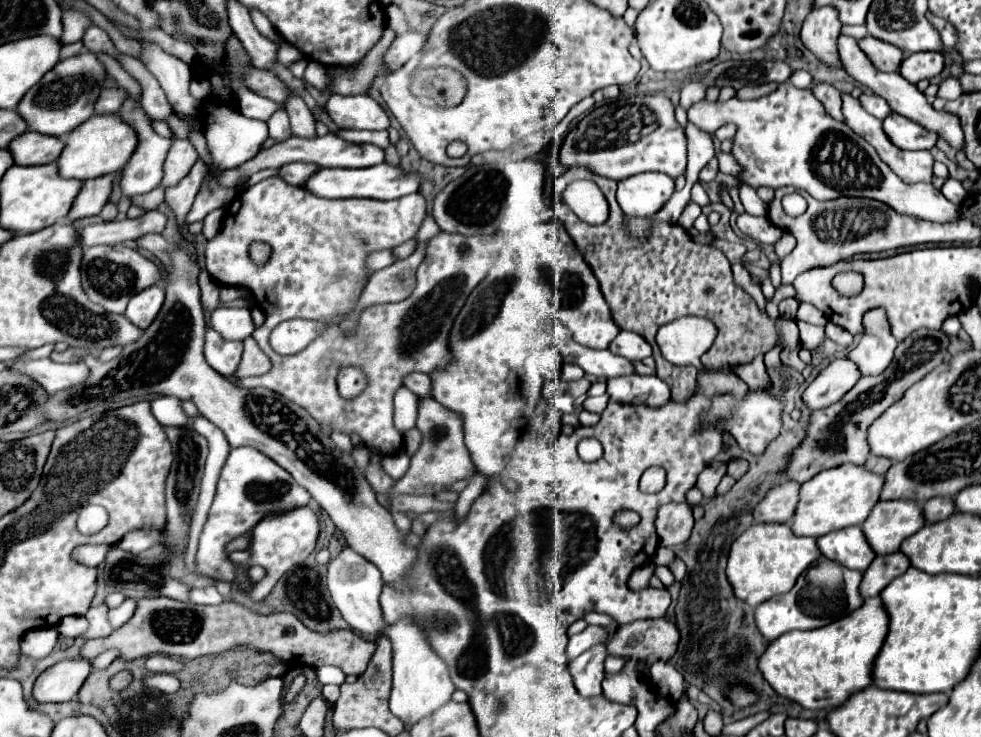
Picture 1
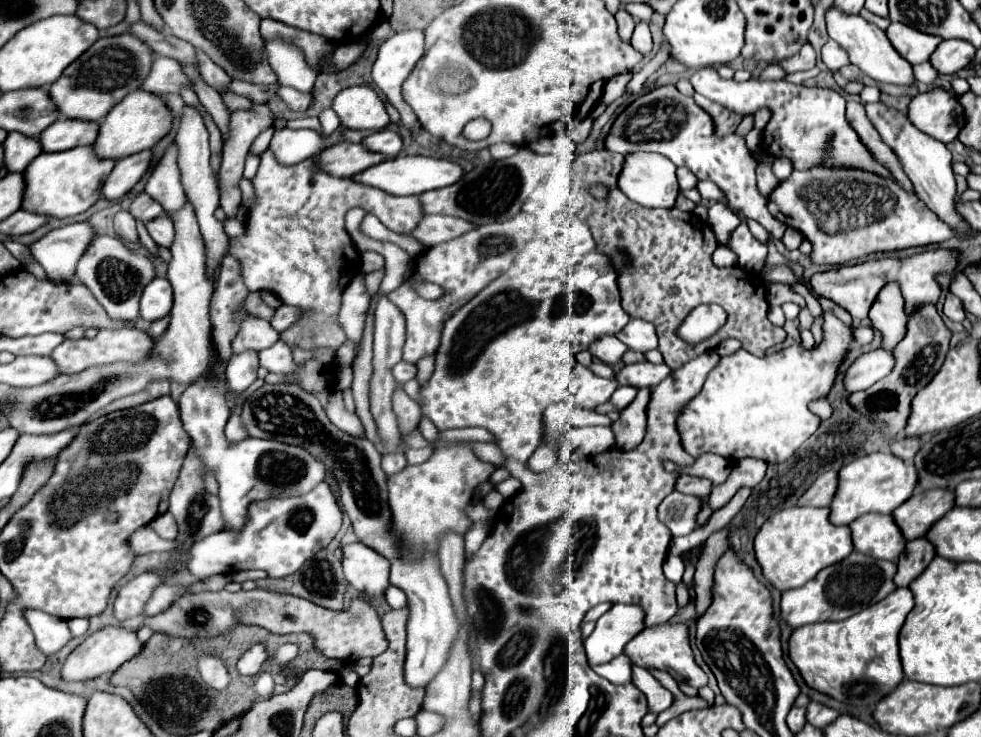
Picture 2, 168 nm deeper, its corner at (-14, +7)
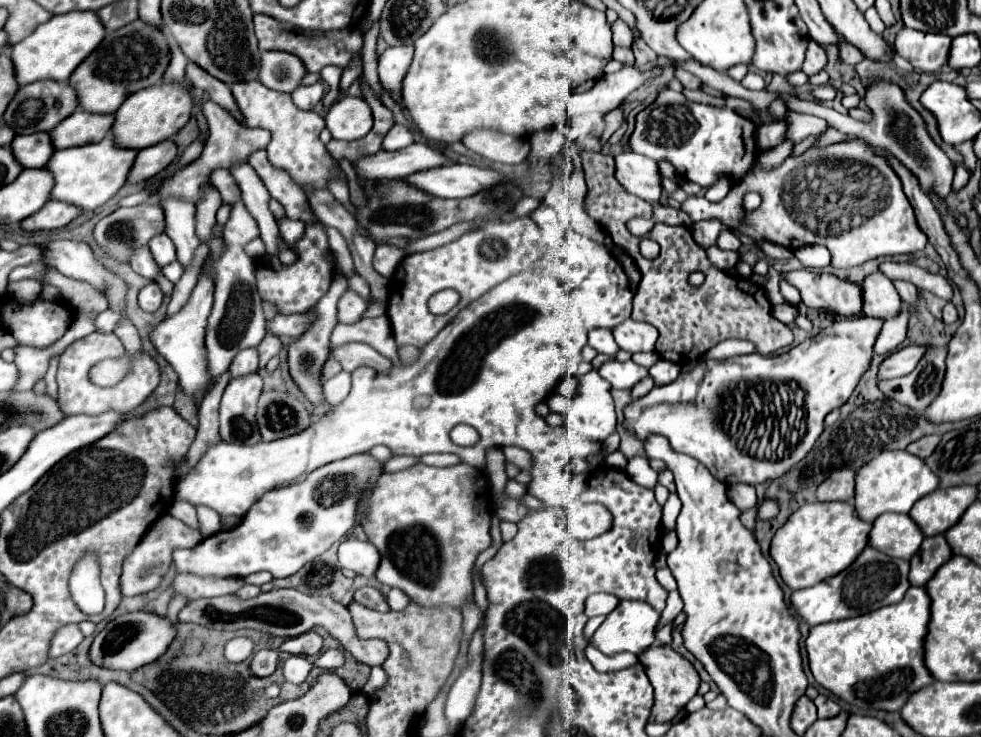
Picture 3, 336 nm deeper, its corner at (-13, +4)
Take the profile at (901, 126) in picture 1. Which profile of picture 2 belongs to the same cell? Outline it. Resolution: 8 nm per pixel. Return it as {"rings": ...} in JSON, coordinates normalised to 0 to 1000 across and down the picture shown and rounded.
{"rings":[[[953,118],[945,126],[937,126],[927,140],[927,164],[941,180],[949,183],[959,194],[976,189],[984,170],[982,145],[971,123]]]}

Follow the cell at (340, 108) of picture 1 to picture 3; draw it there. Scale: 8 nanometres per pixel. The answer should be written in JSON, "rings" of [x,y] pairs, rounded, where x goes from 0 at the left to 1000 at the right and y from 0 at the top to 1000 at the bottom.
{"rings":[[[351,130],[332,160],[332,171],[343,190],[365,190],[379,176],[379,147],[371,133]]]}

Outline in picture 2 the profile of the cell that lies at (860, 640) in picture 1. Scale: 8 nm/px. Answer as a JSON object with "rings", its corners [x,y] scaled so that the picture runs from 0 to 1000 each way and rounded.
{"rings":[[[916,796],[908,810],[902,810],[865,840],[814,851],[804,867],[804,891],[825,932],[853,951],[890,959],[923,921],[916,891],[916,856],[931,821],[929,799]]]}

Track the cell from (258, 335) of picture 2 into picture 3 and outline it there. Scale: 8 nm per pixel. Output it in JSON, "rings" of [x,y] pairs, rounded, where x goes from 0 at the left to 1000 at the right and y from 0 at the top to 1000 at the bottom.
{"rings":[[[249,472],[243,478],[243,483],[234,494],[234,510],[249,510],[263,502],[263,475],[261,472]]]}

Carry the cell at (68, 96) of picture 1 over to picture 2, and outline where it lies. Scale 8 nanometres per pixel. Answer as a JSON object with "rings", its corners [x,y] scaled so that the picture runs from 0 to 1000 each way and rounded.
{"rings":[[[136,45],[109,47],[99,53],[78,83],[74,83],[64,102],[52,115],[52,134],[60,142],[60,151],[68,161],[101,164],[105,161],[117,140],[121,140],[129,126],[144,118],[154,96],[158,77],[150,58],[146,58]]]}

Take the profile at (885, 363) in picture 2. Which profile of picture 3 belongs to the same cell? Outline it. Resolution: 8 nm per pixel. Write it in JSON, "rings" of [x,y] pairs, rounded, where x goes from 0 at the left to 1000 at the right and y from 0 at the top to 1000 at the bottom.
{"rings":[[[926,469],[926,472],[917,472],[917,475],[909,478],[907,483],[903,483],[899,488],[897,502],[895,502],[895,516],[924,510],[926,505],[930,505],[934,499],[934,494],[940,483],[942,483],[942,469]]]}

